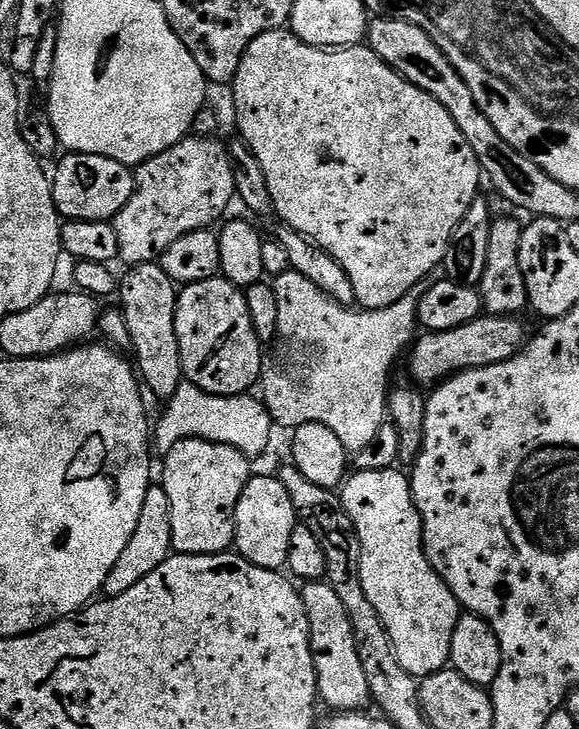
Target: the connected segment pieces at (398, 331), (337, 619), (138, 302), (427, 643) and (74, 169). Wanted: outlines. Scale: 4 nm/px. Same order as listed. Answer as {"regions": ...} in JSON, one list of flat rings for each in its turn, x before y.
{"regions":[[[294,271,283,272,271,281,274,294,278,294,279,343,284,343,284,360,277,364,265,363,262,368,262,401,277,425,295,430,306,422,330,426,338,434,342,446,355,454,374,441,379,428,388,416,388,375,400,356,400,351,413,343,418,329,418,306,428,293,427,283,414,286,398,302,385,308,357,310,355,307,334,302,310,278]],[[313,580,299,589,298,599,306,610,310,646,316,671,316,691,319,699,332,707,333,713,364,712,369,707,372,691,362,670,362,658,358,658,358,642,354,638,354,626,350,626,350,614,342,606,342,598,324,580]],[[159,263,137,264,129,267,128,272,118,280,118,307,123,312,123,320,133,338,132,352,135,367,138,369,139,379,143,387,148,388,156,396,161,396,164,402,171,399,178,390,180,384,185,383,184,367,180,357,178,346,178,334,176,333,176,302,178,299,178,285,170,279,166,270,160,267]],[[395,467,353,471,345,479,338,495,350,522,356,527,356,537,360,540,362,590,366,590,366,598,370,598,374,610,378,610,390,634,398,662,402,662,402,670,414,677,423,678,433,676,435,672,443,672,449,667,450,642,454,638,454,626,458,626,462,615,462,605,450,586,446,586,444,579,432,569,424,553,424,523,412,497,409,477,396,471]],[[73,152,56,168,51,177,52,197,65,221,106,220,115,221,116,215,130,202,136,192,136,177,127,164,120,164,98,154]]]}

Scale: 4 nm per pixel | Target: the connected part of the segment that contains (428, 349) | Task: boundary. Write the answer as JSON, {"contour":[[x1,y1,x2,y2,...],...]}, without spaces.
{"contour":[[481,314,454,330,428,332,424,337,421,335,410,348,412,357,408,360,408,368,417,380,413,381,420,386,435,386,457,372,465,372,467,368,485,368,491,364,513,360,524,344,524,328,520,322,510,316]]}

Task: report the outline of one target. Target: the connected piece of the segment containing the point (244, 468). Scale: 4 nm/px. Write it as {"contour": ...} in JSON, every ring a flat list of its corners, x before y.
{"contour":[[191,439,178,442,162,461,164,461,162,487,166,490,166,498,170,498,173,553,181,556,213,556,216,552,229,551,236,538,238,498,242,498,242,490,248,485,254,472,248,457,234,446]]}

